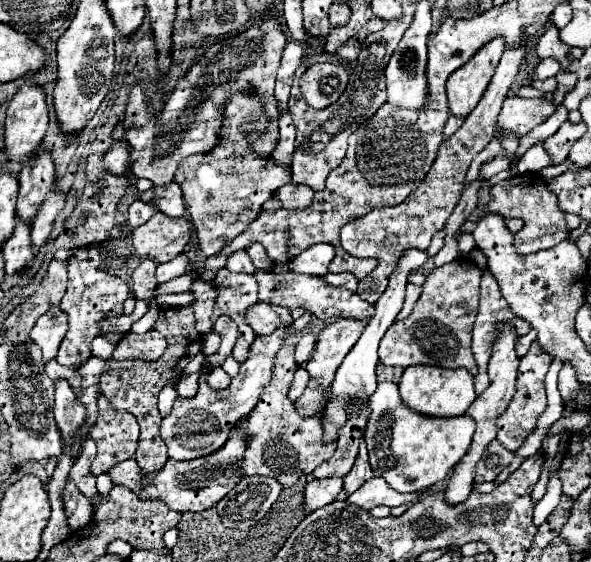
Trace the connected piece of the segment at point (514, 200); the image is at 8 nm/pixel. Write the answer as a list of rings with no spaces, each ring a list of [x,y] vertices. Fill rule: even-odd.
[[[522,174],[522,176],[514,176],[510,180],[498,182],[492,188],[492,204],[488,204],[485,210],[476,208],[460,231],[472,233],[484,211],[498,213],[503,218],[522,218],[526,222],[526,226],[514,236],[514,246],[520,254],[538,252],[542,248],[552,248],[560,240],[566,240],[570,234],[568,226],[564,222],[564,214],[558,208],[558,198],[548,190],[546,182],[538,174]]]

